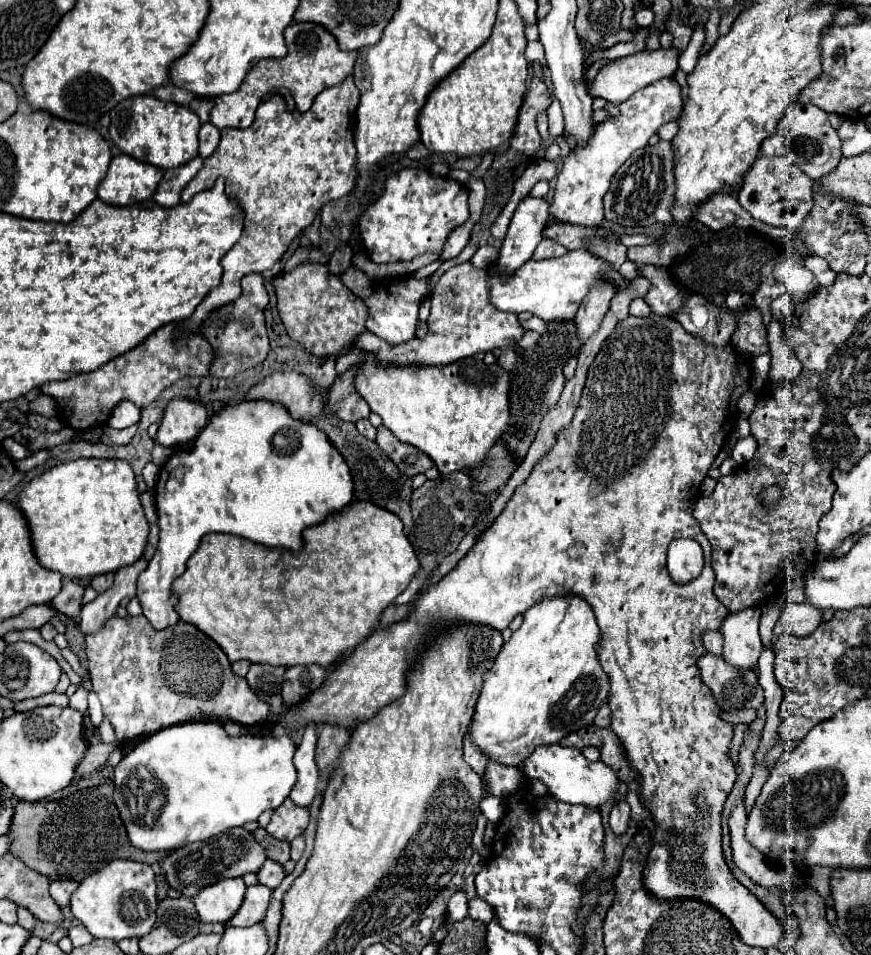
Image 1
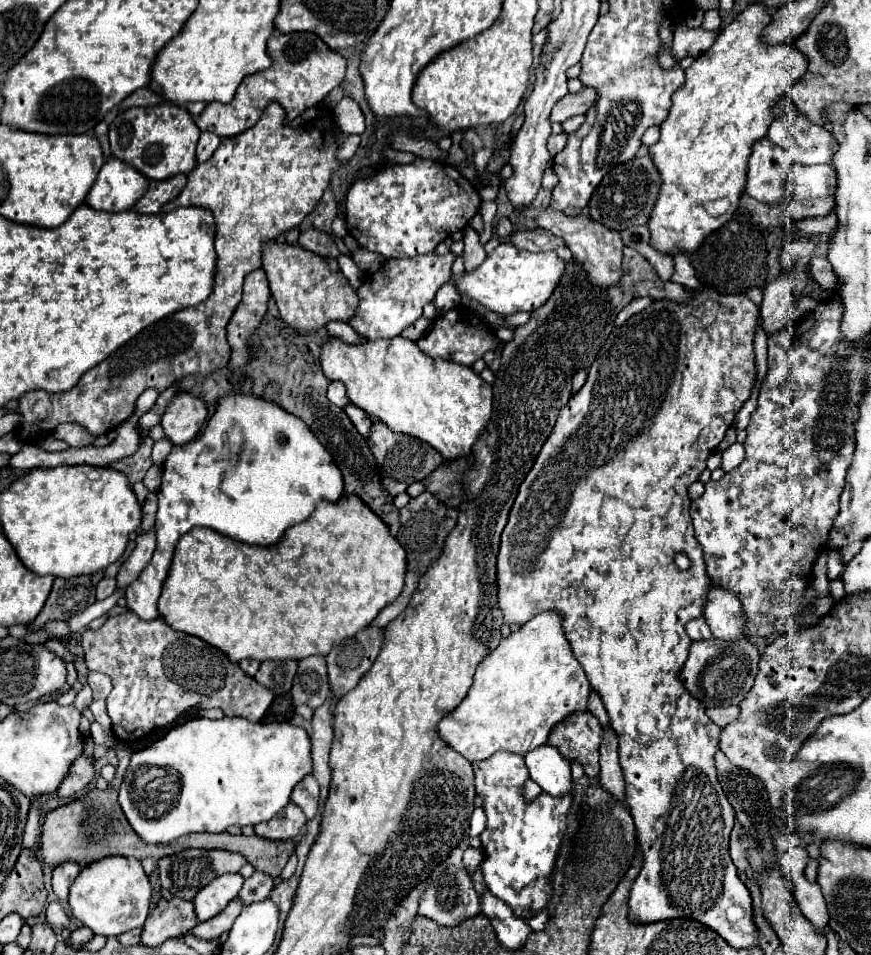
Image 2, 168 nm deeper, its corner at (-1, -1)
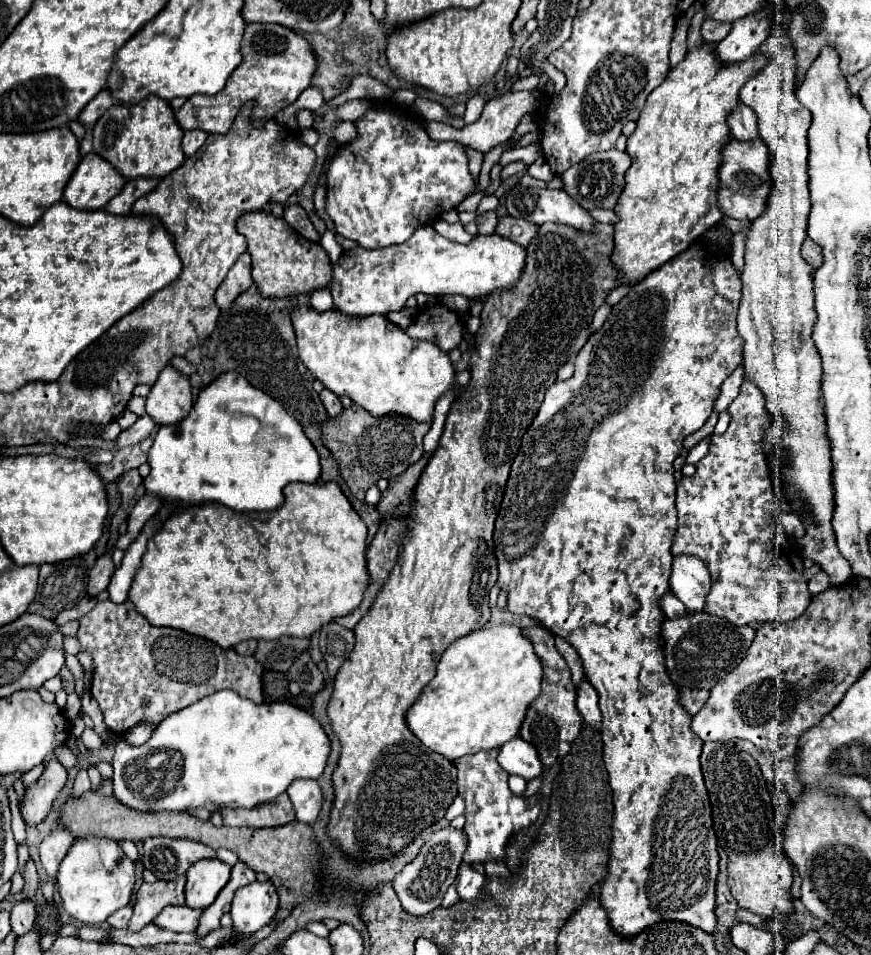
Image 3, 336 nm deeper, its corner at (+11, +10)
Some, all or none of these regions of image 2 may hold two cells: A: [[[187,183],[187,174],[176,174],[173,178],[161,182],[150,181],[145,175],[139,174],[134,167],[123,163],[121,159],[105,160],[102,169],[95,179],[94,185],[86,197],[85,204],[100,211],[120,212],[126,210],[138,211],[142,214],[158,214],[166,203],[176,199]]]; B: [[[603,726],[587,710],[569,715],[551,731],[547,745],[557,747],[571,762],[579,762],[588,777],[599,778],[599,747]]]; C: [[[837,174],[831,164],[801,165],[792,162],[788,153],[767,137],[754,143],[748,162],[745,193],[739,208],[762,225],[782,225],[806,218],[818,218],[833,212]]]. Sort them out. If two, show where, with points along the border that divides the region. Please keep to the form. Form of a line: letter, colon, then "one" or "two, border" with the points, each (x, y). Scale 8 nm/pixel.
A: two, border (150, 181), (148, 188), (133, 205), (133, 209)
B: one
C: two, border (793, 162), (787, 181), (792, 195), (781, 205), (769, 206), (751, 198), (745, 193)

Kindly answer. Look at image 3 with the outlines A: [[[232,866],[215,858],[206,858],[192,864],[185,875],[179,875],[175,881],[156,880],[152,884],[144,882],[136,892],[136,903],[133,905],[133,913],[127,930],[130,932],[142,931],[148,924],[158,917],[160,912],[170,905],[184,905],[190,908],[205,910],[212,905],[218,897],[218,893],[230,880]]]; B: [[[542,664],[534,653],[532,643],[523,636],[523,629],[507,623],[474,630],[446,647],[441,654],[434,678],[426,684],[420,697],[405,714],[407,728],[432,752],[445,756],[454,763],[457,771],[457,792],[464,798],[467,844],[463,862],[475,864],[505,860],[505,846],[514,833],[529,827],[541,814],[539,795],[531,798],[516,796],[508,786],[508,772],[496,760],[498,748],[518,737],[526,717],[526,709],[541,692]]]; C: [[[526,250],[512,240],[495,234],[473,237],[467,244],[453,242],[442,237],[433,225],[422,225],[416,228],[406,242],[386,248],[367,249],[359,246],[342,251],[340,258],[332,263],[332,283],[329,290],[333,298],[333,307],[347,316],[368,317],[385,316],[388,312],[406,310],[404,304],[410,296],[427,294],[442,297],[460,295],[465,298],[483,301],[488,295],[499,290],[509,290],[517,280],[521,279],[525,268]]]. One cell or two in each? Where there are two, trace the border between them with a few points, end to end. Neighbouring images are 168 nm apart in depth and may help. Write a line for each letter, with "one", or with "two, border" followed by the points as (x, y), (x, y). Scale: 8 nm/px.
A: two, border (185, 875), (184, 889), (185, 903)
B: two, border (497, 749), (480, 750), (475, 753), (462, 755), (452, 762)
C: one

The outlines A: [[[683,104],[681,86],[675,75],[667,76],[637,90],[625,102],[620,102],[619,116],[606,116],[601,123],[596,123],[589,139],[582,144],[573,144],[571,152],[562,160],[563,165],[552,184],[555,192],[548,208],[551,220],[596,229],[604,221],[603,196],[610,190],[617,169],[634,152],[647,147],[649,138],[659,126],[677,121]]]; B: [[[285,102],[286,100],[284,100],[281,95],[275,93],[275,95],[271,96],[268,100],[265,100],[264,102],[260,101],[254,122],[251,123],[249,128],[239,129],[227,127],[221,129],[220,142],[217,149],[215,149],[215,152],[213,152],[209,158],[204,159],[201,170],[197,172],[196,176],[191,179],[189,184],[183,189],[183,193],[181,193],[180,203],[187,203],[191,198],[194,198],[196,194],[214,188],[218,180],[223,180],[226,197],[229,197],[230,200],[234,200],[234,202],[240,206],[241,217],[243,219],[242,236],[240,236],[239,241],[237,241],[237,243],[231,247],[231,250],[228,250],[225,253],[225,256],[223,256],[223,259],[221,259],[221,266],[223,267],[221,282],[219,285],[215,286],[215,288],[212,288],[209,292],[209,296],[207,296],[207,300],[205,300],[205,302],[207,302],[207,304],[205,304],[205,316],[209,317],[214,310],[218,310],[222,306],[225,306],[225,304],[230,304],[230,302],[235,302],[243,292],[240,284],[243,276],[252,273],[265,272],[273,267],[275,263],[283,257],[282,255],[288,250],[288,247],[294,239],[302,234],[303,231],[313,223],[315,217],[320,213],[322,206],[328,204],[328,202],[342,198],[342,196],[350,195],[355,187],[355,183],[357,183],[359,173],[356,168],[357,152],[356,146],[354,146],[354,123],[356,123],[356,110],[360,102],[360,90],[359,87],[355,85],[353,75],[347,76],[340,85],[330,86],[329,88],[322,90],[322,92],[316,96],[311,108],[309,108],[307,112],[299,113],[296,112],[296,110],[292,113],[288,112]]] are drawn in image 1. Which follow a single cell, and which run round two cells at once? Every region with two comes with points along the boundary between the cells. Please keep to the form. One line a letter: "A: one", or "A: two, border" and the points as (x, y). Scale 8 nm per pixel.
A: one
B: one

